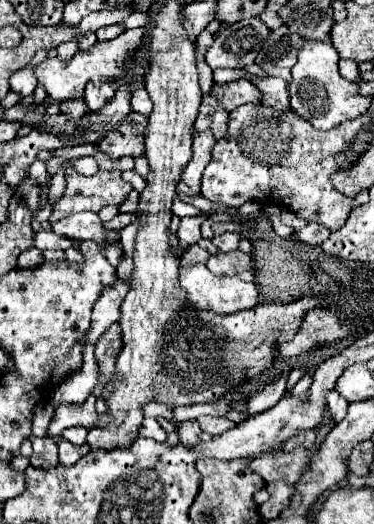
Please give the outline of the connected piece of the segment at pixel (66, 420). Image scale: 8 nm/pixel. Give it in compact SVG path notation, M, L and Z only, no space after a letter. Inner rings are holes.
M89 396L83 406L59 406L55 410L55 418L51 420L51 426L47 430L47 436L59 438L63 430L67 428L87 428L93 430L99 420L99 414L95 410L95 396Z

